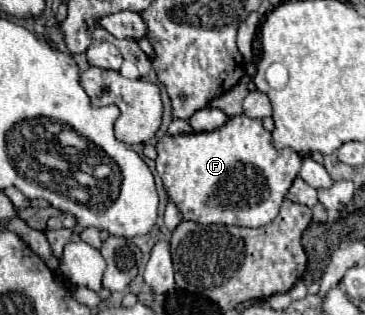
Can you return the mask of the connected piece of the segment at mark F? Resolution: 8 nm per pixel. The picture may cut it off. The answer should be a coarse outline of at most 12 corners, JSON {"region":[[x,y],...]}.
{"region":[[262,120],[162,136],[184,220],[270,224],[302,168]]}

